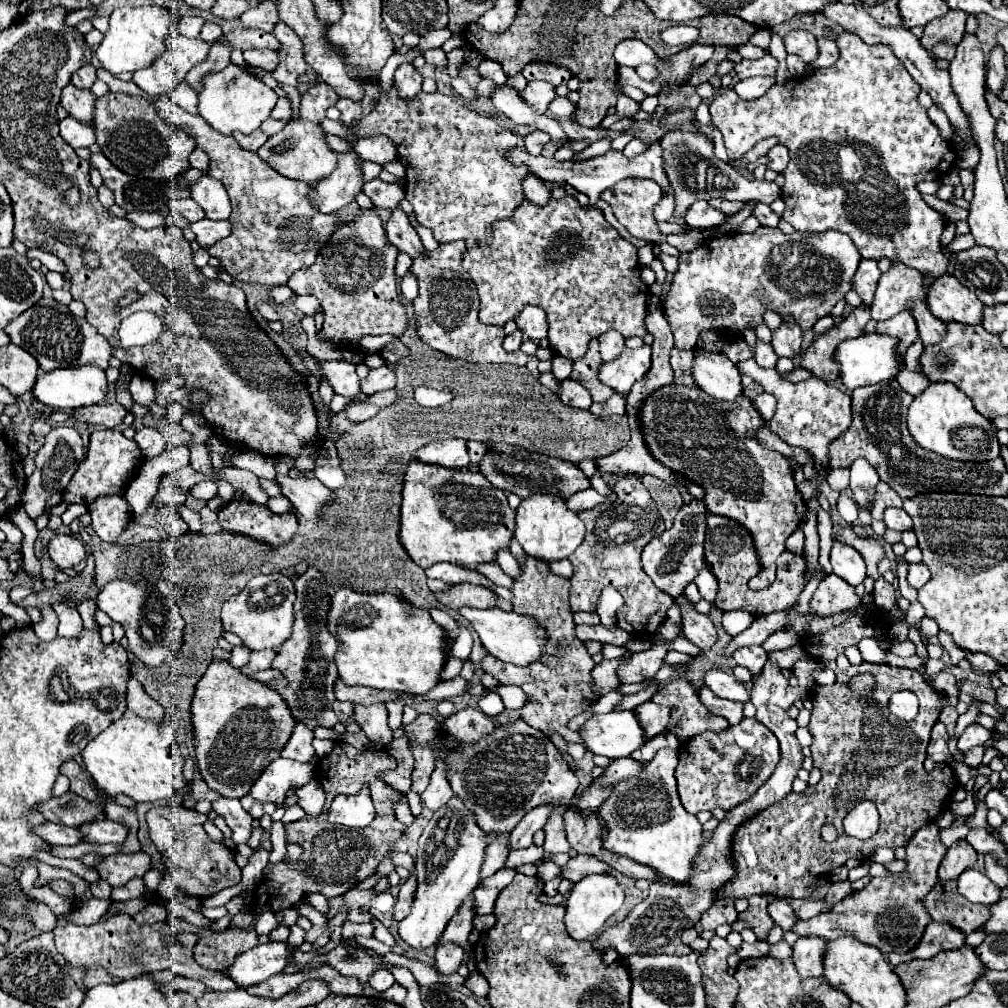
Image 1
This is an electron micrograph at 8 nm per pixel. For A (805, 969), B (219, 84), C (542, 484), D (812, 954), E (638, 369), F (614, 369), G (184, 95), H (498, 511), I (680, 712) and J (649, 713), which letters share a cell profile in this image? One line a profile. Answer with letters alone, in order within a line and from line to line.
A D
B
C
E F
G
H
I
J

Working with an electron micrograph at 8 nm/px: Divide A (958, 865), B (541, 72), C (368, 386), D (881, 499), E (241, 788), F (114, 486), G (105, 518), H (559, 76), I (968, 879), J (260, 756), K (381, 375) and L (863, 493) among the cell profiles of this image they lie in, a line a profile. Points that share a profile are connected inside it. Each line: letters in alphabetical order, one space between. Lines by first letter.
A
B H
C K
D
E J
F
G
I
L

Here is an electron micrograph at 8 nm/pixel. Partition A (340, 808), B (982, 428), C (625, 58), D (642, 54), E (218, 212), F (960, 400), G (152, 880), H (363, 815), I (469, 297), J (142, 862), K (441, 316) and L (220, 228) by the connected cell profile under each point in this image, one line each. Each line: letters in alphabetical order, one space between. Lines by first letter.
A H
B F
C D
E
G
I K
J
L

